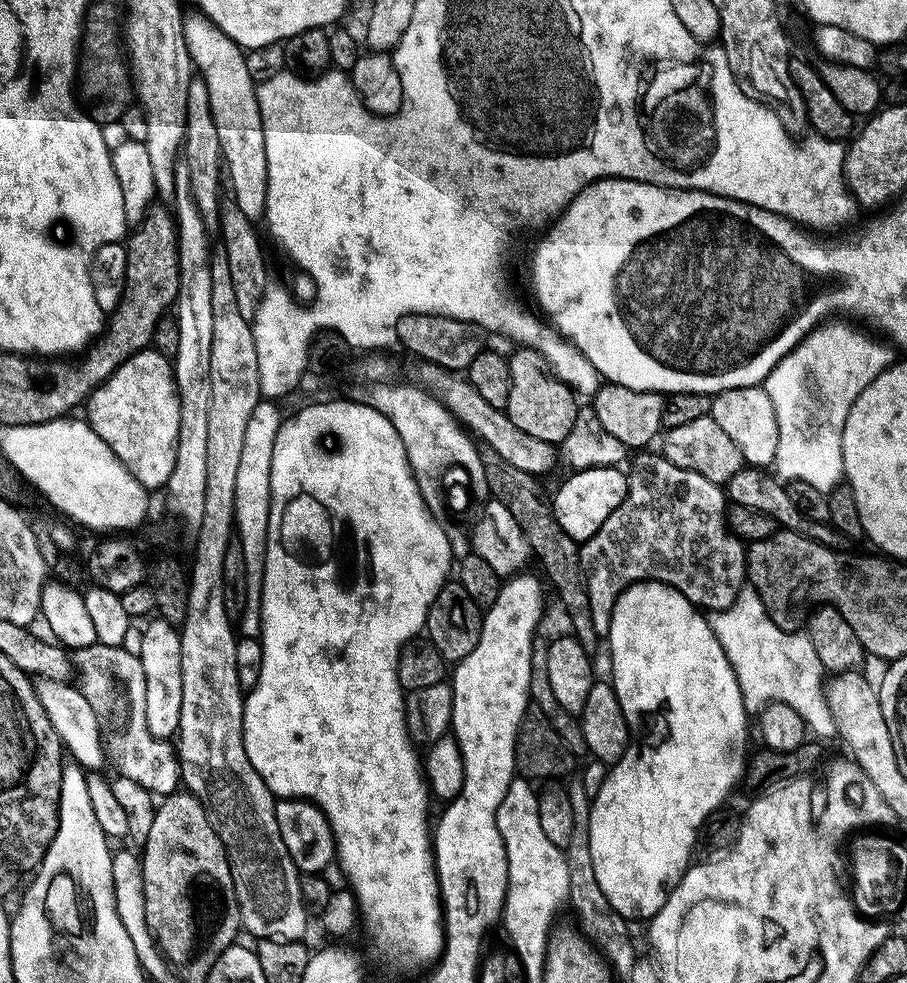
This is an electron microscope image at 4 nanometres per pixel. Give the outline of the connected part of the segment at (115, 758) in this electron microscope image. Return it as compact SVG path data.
M92 644L88 648L77 648L71 653L71 667L75 675L80 675L78 687L80 693L90 702L90 710L94 710L94 718L98 722L100 731L100 745L104 747L104 755L114 767L120 771L119 775L125 780L144 787L153 797L163 798L177 791L181 783L180 762L178 752L172 748L167 739L152 736L146 726L146 674L142 670L142 662L135 651L128 652L127 647L106 646L105 644Z

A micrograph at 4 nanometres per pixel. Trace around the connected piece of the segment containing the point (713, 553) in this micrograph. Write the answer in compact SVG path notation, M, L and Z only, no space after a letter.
M640 454L636 460L636 469L630 472L628 482L628 496L618 506L618 510L614 510L614 514L610 514L604 522L600 524L590 539L583 541L580 550L580 564L584 567L584 585L588 587L588 605L590 606L590 618L594 622L594 626L601 633L607 634L610 630L610 622L612 621L612 611L616 605L616 600L624 593L624 589L632 584L638 584L645 580L654 580L657 584L669 584L671 588L677 588L690 603L695 604L701 610L719 610L728 608L736 600L741 588L746 584L746 548L736 536L728 533L728 528L724 525L724 504L726 505L726 492L721 485L710 482L710 478L702 478L702 474L698 474L694 470L686 470L682 466L674 466L670 461L664 459L663 455L644 456L648 454Z

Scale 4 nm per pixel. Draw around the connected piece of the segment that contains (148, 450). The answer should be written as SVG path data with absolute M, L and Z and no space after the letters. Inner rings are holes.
M145 350L129 356L92 391L86 401L86 422L141 486L163 489L174 473L179 446L179 404L173 363L160 352Z

